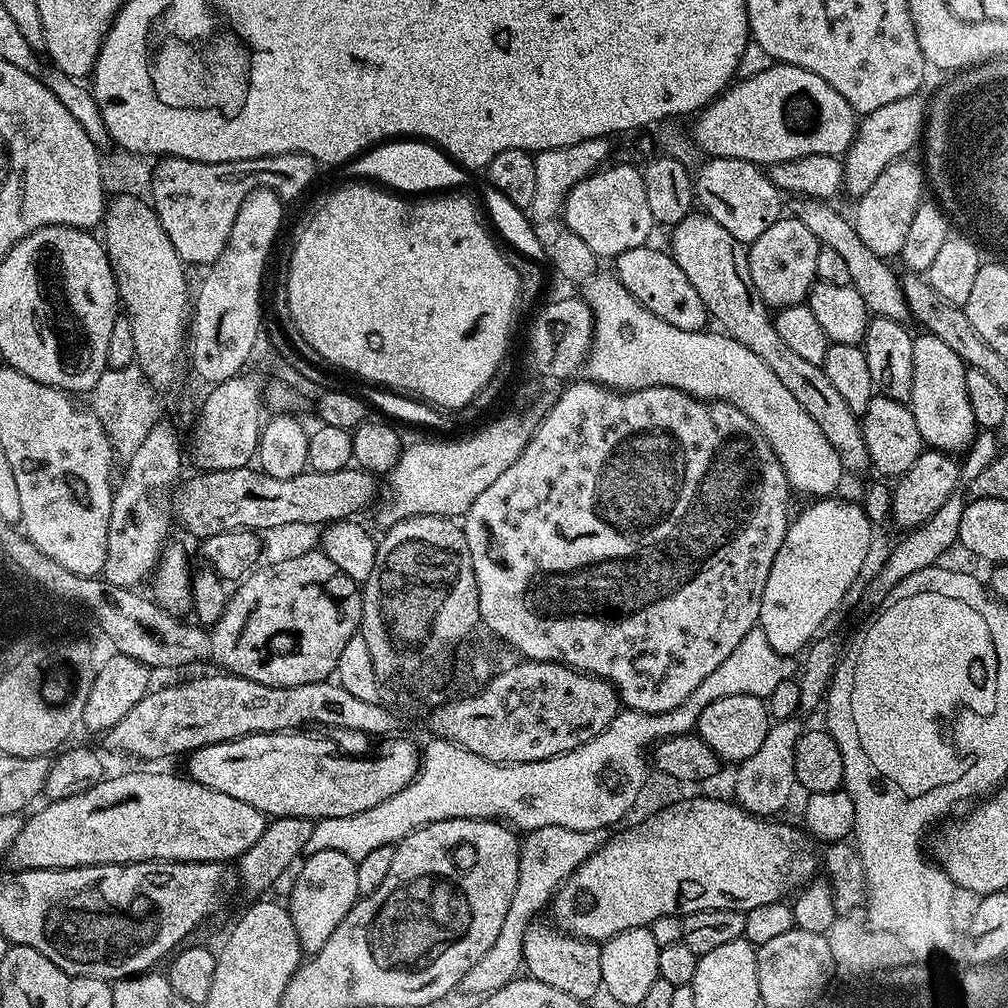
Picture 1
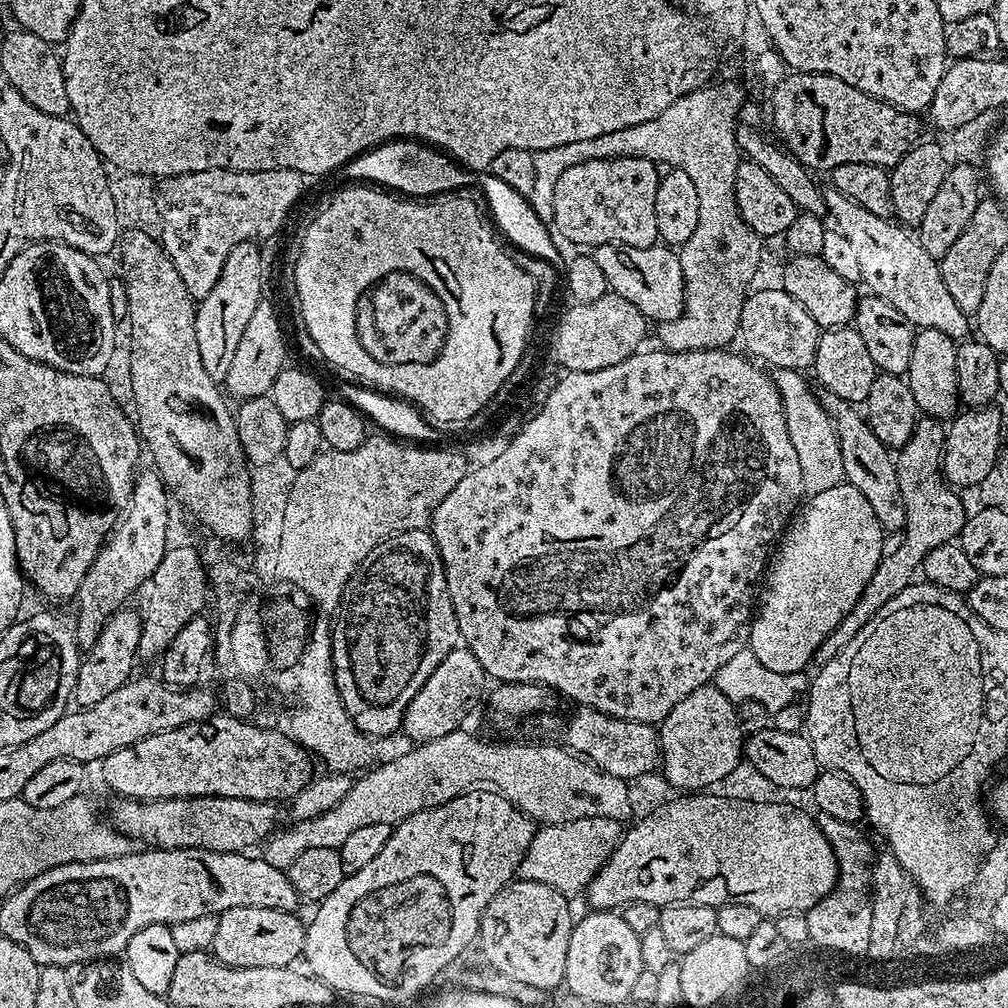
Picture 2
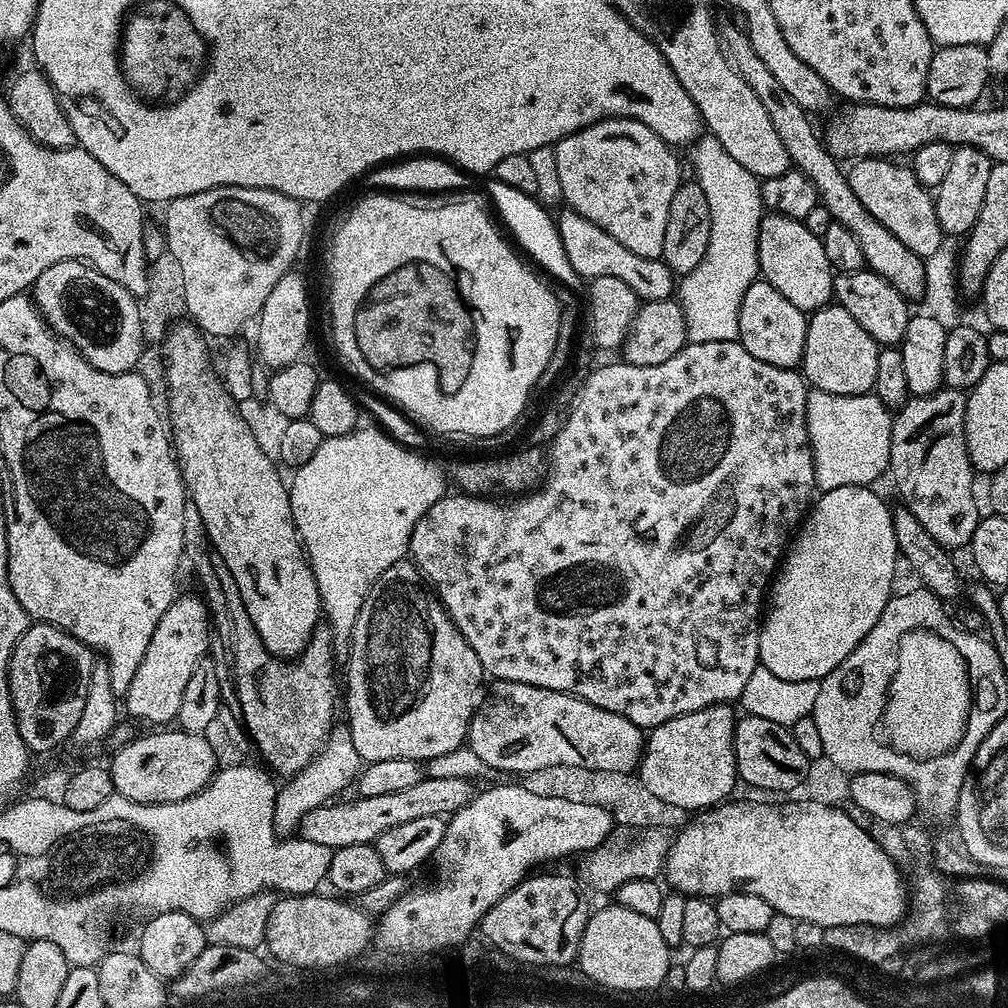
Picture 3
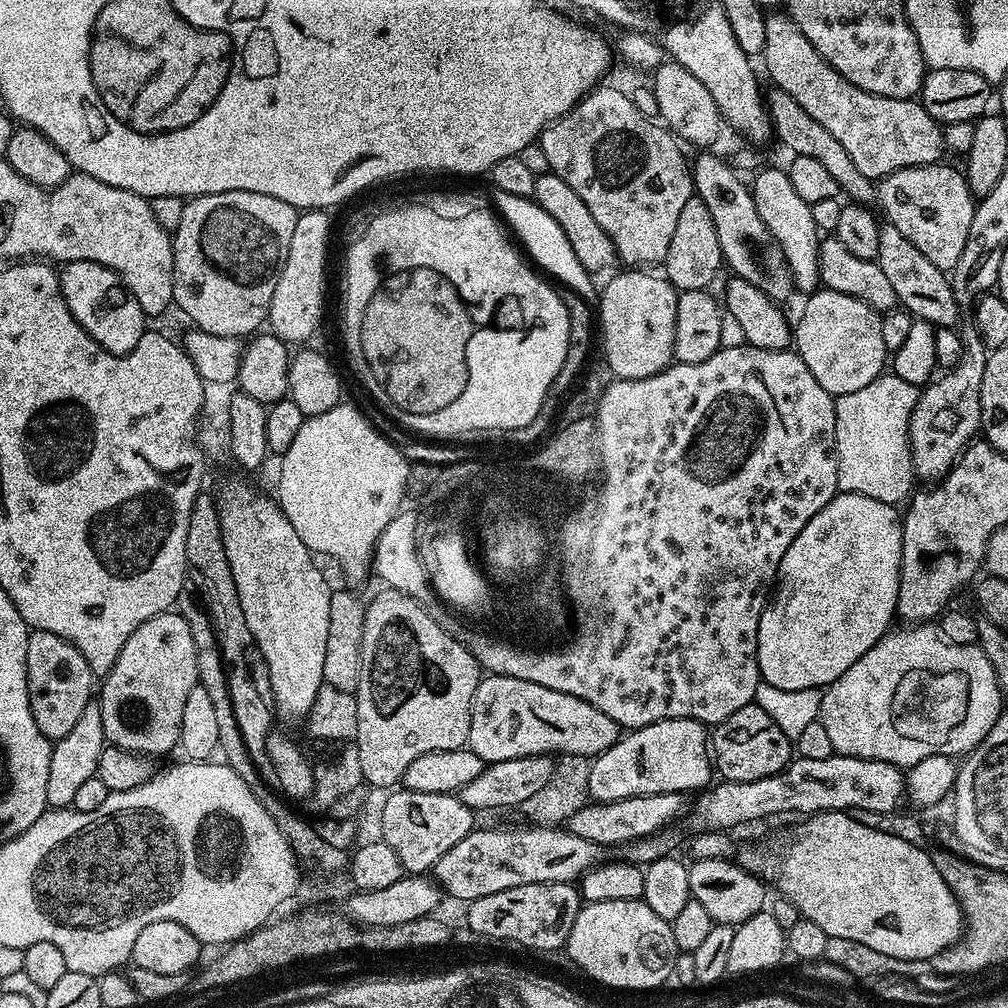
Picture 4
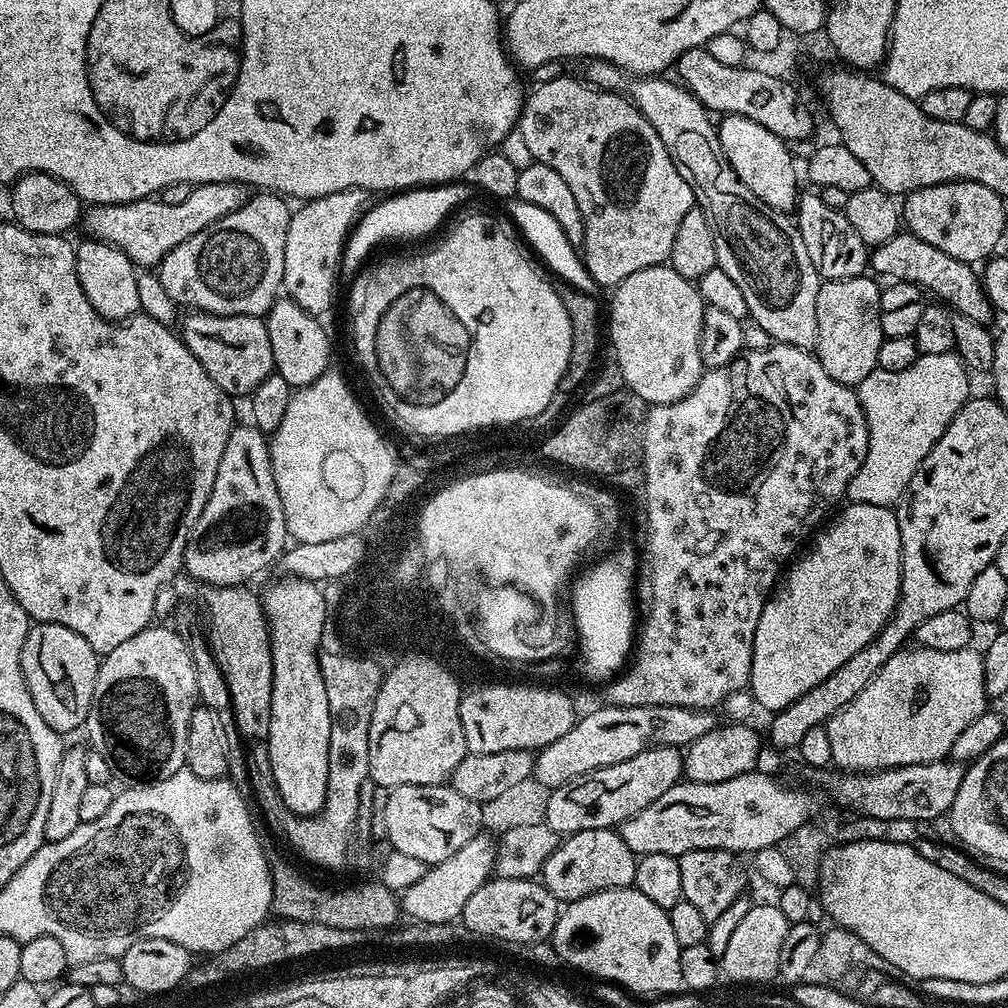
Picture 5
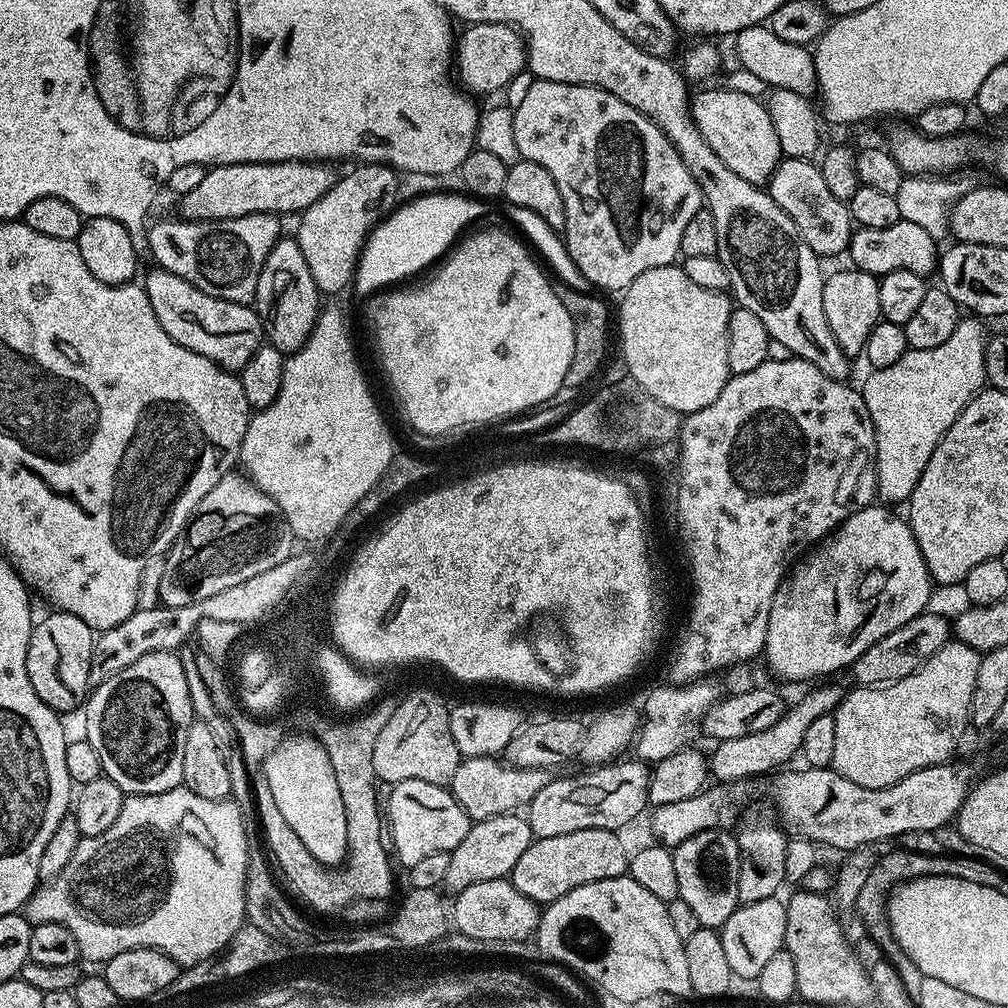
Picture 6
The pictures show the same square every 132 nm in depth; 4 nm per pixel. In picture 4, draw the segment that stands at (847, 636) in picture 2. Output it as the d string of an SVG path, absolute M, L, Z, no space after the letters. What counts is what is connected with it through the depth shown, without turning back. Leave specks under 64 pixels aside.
M959 329L960 341L962 342L962 354L958 358L958 362L955 363L952 369L945 371L944 375L940 380L939 378L932 383L929 383L920 393L920 398L915 404L914 410L911 412L911 426L908 428L908 444L911 446L912 452L912 466L915 475L920 479L926 478L928 482L935 481L940 479L941 476L947 475L949 469L952 468L952 465L955 464L957 457L964 451L968 446L969 442L977 435L977 432L980 428L981 420L981 390L982 390L982 379L986 370L986 362L988 361L989 349L986 348L985 344L982 342L981 335L978 334L978 330L970 332L970 330Z

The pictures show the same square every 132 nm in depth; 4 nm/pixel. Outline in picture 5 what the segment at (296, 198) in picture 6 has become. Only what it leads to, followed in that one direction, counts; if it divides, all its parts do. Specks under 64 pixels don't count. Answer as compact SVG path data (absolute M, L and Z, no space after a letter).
M226 182L225 184L198 184L189 192L192 193L185 200L176 200L173 204L167 204L166 201L160 200L164 198L145 198L142 200L131 200L125 204L98 204L89 207L83 213L82 228L88 231L85 233L91 239L101 240L107 244L118 246L118 250L122 250L122 254L126 254L126 258L130 258L133 264L139 266L141 269L155 269L164 261L166 254L170 254L170 250L174 250L174 246L186 242L186 238L198 234L198 230L206 230L206 226L210 226L214 222L221 220L226 214L238 210L248 201L250 195L249 189L245 185L235 184L234 182Z

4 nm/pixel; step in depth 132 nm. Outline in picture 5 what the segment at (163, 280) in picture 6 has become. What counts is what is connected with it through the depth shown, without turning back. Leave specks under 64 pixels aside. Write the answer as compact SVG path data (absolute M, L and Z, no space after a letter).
M195 310L187 313L188 317L178 327L178 335L184 342L185 348L202 362L206 374L214 378L214 382L226 393L227 396L239 398L247 397L260 385L267 376L273 375L276 363L274 354L270 350L270 334L268 325L258 316L215 316L209 312L197 312Z

